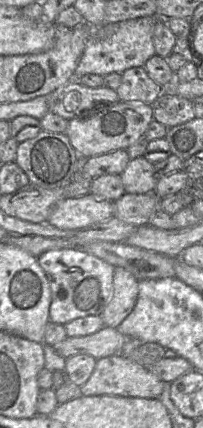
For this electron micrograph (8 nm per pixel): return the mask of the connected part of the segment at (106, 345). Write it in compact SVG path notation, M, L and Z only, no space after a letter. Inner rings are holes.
M104 326L98 332L88 336L67 337L53 347L64 358L86 354L100 359L116 354L122 354L129 340L116 328Z

